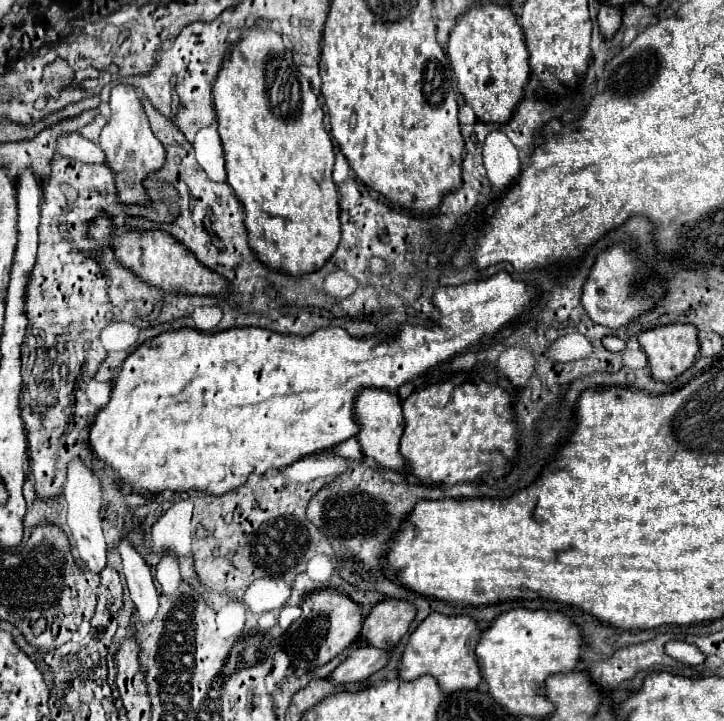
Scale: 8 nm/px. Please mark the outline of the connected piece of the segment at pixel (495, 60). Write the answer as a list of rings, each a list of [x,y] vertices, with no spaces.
[[[480,3],[458,17],[448,41],[458,91],[482,123],[510,121],[530,77],[528,51],[516,15],[500,3]]]

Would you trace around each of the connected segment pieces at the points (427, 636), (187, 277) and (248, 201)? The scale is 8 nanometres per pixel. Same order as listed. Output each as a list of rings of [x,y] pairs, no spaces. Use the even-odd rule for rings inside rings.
[[[440,613],[428,615],[420,627],[412,633],[410,643],[406,645],[406,651],[402,655],[400,663],[400,677],[404,681],[414,681],[420,675],[432,675],[438,679],[444,693],[454,693],[460,689],[472,689],[478,687],[482,681],[480,665],[476,661],[476,643],[480,641],[482,629],[472,617],[460,615],[460,617],[446,617]]]
[[[96,219],[92,221],[88,235],[96,241],[106,241],[110,239],[116,249],[116,257],[120,263],[124,263],[128,269],[132,269],[136,275],[140,275],[146,283],[162,287],[166,291],[182,291],[182,293],[192,293],[192,295],[222,295],[228,289],[228,283],[224,277],[216,275],[214,271],[206,269],[202,263],[196,261],[196,257],[182,245],[178,243],[172,235],[164,231],[148,231],[148,233],[132,233],[126,231],[124,235],[114,233],[112,229],[112,219]]]
[[[258,27],[246,29],[214,81],[212,99],[224,145],[228,183],[244,207],[250,249],[258,255],[262,265],[290,277],[300,277],[318,271],[336,251],[340,241],[340,205],[332,181],[334,147],[322,123],[324,111],[298,65],[288,65],[288,55],[290,51],[284,47],[278,33]]]

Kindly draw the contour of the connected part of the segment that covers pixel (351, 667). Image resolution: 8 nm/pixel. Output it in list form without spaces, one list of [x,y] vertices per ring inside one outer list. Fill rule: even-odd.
[[[370,645],[360,647],[344,663],[340,663],[328,679],[336,681],[336,683],[364,681],[372,673],[386,667],[390,661],[390,655],[392,655],[390,649],[378,649],[378,647],[370,647]]]

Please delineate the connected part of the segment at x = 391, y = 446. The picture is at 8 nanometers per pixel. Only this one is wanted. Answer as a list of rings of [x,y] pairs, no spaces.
[[[364,389],[356,397],[356,419],[360,421],[360,433],[356,435],[364,455],[374,459],[380,467],[392,469],[402,473],[406,469],[406,461],[400,455],[400,437],[404,433],[404,415],[402,415],[402,401],[398,393],[384,391],[384,389]]]

